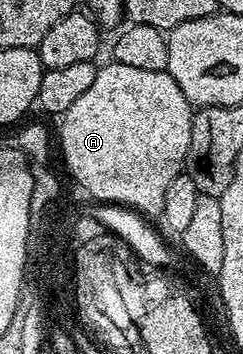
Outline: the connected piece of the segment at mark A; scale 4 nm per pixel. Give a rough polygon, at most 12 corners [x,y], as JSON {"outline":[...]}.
{"outline":[[102,64],[66,155],[98,196],[161,217],[194,112],[169,72]]}

